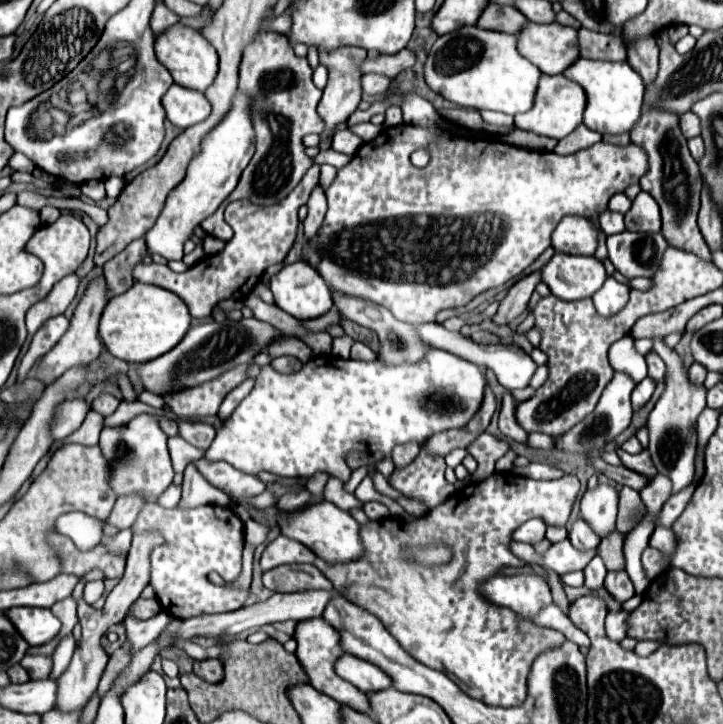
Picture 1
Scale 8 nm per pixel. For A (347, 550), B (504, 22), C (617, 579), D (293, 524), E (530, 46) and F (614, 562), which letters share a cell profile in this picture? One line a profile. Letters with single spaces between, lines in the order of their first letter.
A D
B
C
E
F

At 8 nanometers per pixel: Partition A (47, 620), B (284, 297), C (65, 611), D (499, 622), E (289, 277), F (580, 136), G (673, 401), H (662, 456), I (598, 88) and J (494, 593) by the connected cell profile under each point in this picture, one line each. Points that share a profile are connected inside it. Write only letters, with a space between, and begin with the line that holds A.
A
B E
C
D
F
G H
I
J

